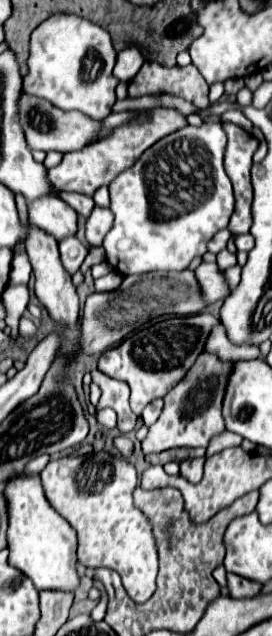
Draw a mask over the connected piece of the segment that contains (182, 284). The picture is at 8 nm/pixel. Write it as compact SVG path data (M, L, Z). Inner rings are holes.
M154 271L146 275L128 275L122 285L112 293L92 293L84 305L82 319L82 349L86 353L102 353L116 347L128 333L150 317L160 315L196 315L206 309L200 295L200 285L194 271Z

